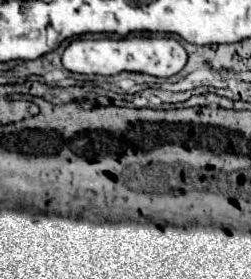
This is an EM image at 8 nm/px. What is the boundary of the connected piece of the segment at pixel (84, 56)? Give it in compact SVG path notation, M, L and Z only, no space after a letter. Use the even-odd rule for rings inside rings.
M129 36L121 40L73 40L63 52L63 66L75 74L119 74L119 72L143 72L151 76L169 78L177 74L187 62L185 48L173 38L141 38Z

